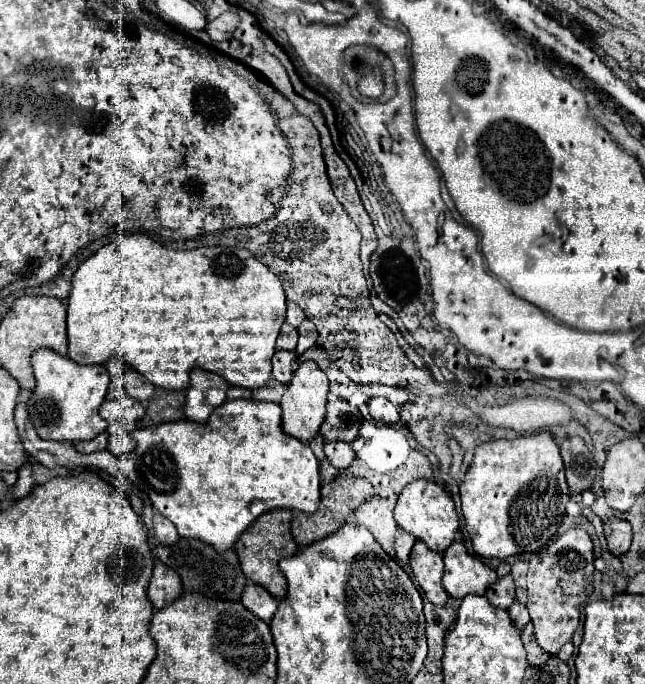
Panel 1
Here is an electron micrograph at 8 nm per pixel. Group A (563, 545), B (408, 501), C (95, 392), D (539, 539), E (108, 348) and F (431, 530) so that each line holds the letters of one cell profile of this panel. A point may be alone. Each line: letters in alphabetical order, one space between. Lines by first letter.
A
B F
C
D
E

